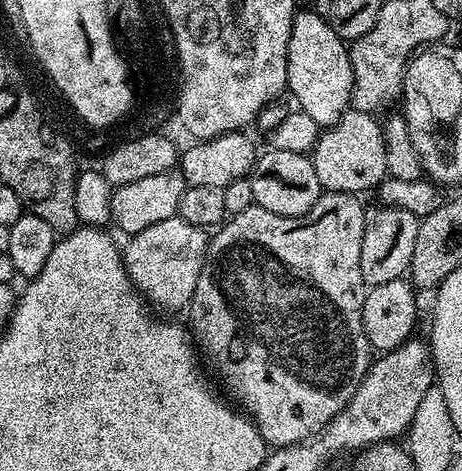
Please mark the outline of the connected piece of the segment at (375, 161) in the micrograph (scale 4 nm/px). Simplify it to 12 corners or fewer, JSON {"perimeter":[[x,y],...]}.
{"perimeter":[[347,110],[311,153],[326,192],[387,176],[382,121]]}

